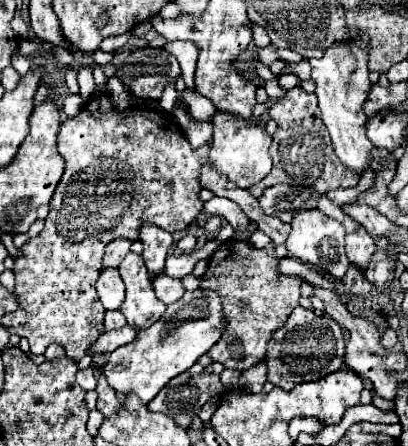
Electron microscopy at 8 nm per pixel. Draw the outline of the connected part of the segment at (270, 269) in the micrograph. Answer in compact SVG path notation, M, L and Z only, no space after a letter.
M235 238L223 242L211 256L209 268L201 278L201 290L213 290L221 296L225 316L225 334L207 352L213 362L221 362L225 368L243 372L265 358L265 346L271 334L285 324L301 296L301 280L297 276L279 274L277 262L279 258L275 256L273 244L259 250L249 242Z

